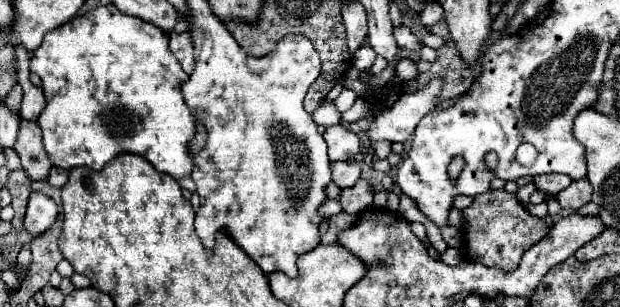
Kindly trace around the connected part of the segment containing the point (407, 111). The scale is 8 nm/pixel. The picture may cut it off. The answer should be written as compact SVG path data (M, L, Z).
M431 79L421 91L413 91L413 93L403 93L403 97L383 109L373 123L369 125L367 137L371 141L407 141L417 123L435 107L435 97L439 95L443 85L443 79Z

